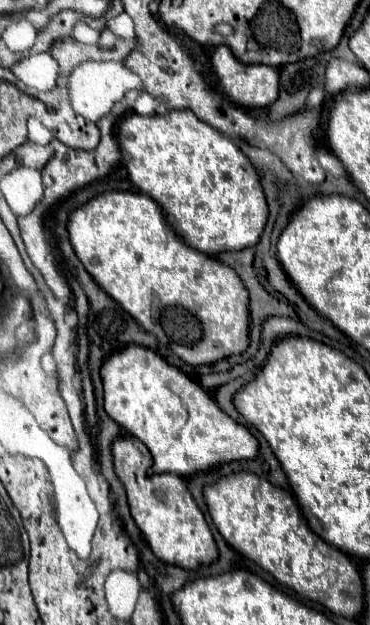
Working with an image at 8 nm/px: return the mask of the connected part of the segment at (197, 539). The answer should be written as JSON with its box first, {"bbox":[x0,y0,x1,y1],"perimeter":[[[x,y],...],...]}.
{"bbox":[111,436,217,570],"perimeter":[[[121,436],[113,442],[111,450],[113,450],[115,474],[117,474],[117,478],[121,480],[123,488],[127,492],[127,502],[129,502],[131,516],[133,516],[137,528],[141,530],[141,534],[145,536],[151,552],[167,564],[173,564],[173,566],[179,566],[179,568],[189,568],[189,570],[197,568],[199,564],[213,562],[217,558],[217,546],[215,546],[213,534],[211,534],[201,510],[197,508],[195,500],[191,498],[191,494],[185,486],[185,480],[181,476],[175,476],[175,474],[149,474],[147,476],[147,470],[151,468],[151,456],[149,456],[149,450],[145,448],[145,444],[139,442],[137,438]]]}

